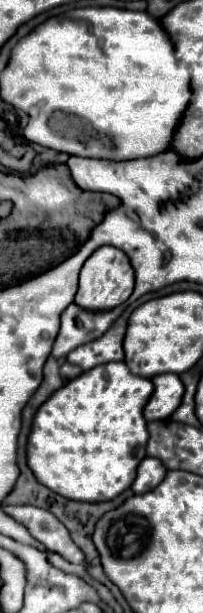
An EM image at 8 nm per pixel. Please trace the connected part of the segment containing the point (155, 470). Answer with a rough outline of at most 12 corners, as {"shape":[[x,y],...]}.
{"shape":[[145,457],[137,467],[133,493],[155,489],[167,469],[159,459]]}

